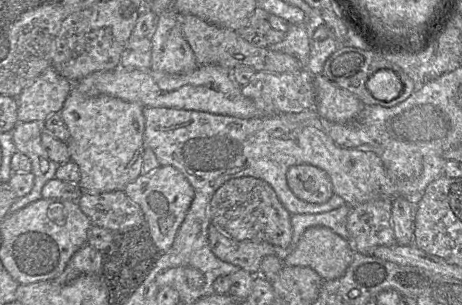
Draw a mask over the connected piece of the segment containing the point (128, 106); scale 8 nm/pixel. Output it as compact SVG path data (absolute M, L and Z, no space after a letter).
M72 87L59 114L69 131L67 145L69 147L70 159L79 167L79 186L84 192L103 193L124 190L126 185L142 174L145 150L143 108L144 106L139 103L125 101L112 96L89 97Z

